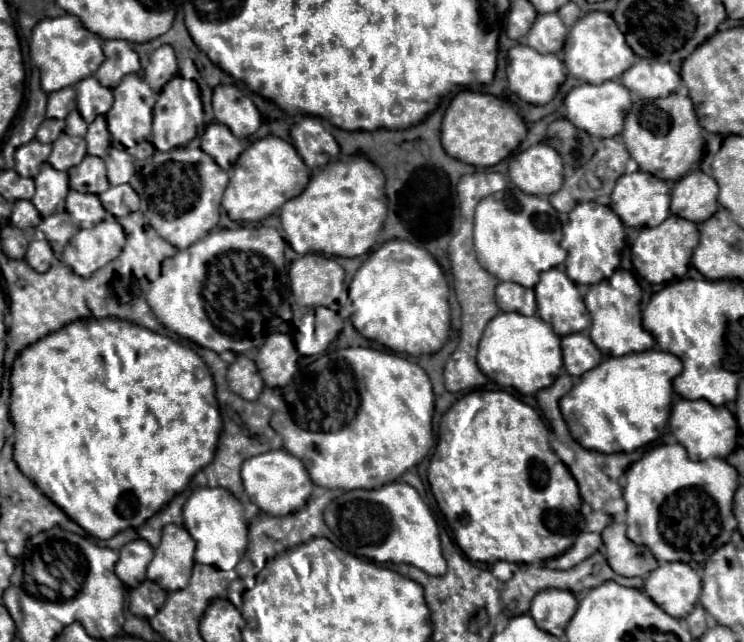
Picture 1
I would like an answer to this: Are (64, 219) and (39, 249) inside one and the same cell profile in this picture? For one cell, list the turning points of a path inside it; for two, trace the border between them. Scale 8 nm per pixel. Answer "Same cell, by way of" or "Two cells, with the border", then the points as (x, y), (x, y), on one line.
Two cells, with the border (41, 237), (43, 239), (46, 239), (50, 243), (50, 246), (54, 251), (56, 259)

